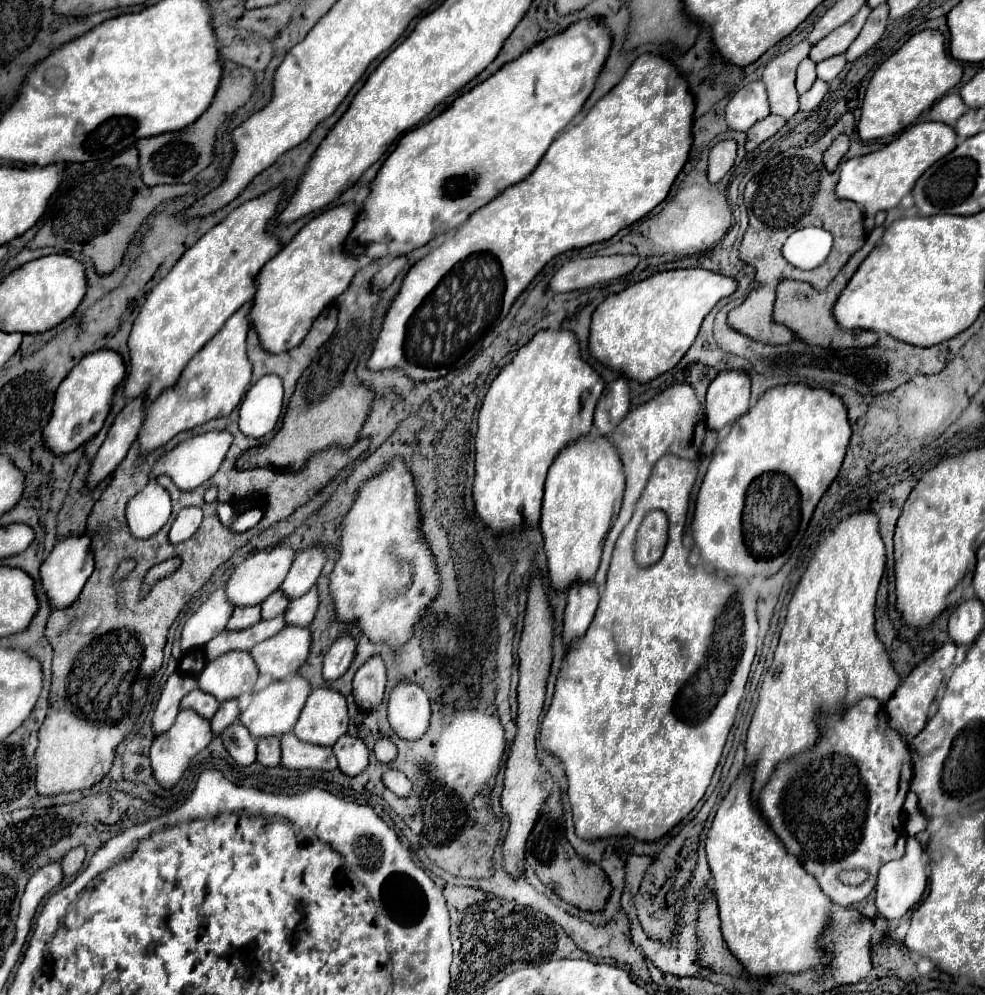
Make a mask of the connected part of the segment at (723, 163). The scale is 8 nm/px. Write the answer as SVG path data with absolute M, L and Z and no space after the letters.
M726 139L712 147L710 159L708 159L708 179L712 185L716 185L734 165L736 161L736 141Z

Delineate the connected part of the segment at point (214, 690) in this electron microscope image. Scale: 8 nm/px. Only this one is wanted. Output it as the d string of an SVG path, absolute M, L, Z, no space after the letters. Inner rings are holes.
M230 651L204 667L198 677L198 687L222 703L224 699L252 693L256 679L258 669L252 655L246 651Z

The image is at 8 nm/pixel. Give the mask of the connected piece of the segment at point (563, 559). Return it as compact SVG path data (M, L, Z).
M588 433L580 443L564 447L556 457L556 463L552 463L548 471L540 517L548 573L554 589L568 589L576 579L594 579L602 555L602 543L612 525L616 503L622 501L624 487L626 475L610 437Z

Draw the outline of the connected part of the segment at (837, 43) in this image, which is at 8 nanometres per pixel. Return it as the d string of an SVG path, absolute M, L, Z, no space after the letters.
M864 5L848 23L844 23L842 27L838 27L836 31L832 31L826 39L822 39L820 43L816 43L812 47L812 51L810 51L810 59L814 63L820 63L820 61L824 61L824 59L828 59L832 55L844 53L850 47L850 43L858 37L858 33L862 31L862 27L864 27L870 11L872 9L868 5Z

